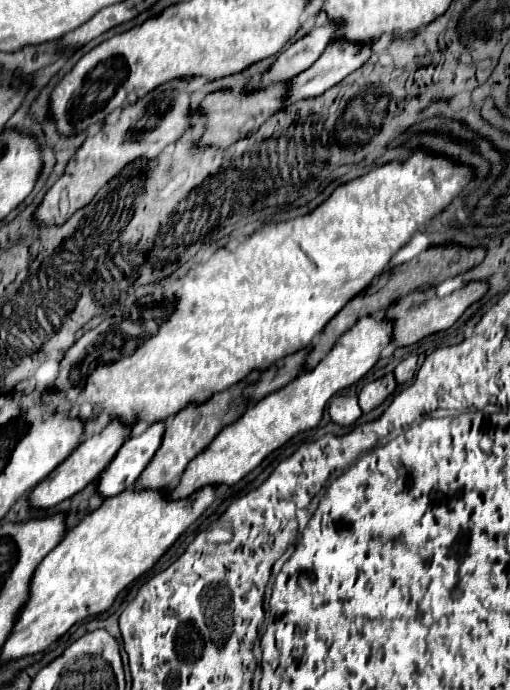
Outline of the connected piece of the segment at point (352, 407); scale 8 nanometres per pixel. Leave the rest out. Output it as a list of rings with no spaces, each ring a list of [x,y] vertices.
[[[357,393],[337,395],[329,403],[329,417],[337,425],[353,425],[361,417],[361,407],[357,403]]]

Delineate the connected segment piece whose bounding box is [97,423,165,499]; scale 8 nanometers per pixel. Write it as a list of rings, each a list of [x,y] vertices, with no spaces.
[[[155,423],[139,437],[131,437],[121,445],[117,455],[111,459],[109,467],[105,467],[105,471],[99,475],[97,493],[103,499],[115,497],[135,485],[141,471],[147,467],[147,463],[153,459],[155,451],[159,449],[163,431],[165,425]]]

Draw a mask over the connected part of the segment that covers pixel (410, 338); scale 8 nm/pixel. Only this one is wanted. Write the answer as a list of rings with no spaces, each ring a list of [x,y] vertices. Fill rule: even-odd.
[[[483,281],[467,283],[465,287],[453,291],[451,295],[447,295],[443,299],[439,299],[435,295],[435,289],[423,289],[423,291],[409,293],[407,297],[399,299],[397,303],[393,303],[385,311],[385,319],[391,319],[393,321],[393,337],[391,337],[391,343],[395,347],[407,347],[407,345],[413,345],[413,343],[417,343],[419,339],[423,339],[427,335],[433,335],[433,333],[439,333],[439,331],[449,329],[463,315],[463,311],[471,303],[479,301],[485,293],[487,293],[487,285]]]

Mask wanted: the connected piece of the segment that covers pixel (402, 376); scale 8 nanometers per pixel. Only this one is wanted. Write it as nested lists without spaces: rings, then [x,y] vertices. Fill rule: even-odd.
[[[411,355],[407,357],[405,361],[401,361],[397,367],[395,367],[395,381],[401,385],[405,381],[409,381],[413,375],[415,375],[415,369],[417,369],[417,357]]]

